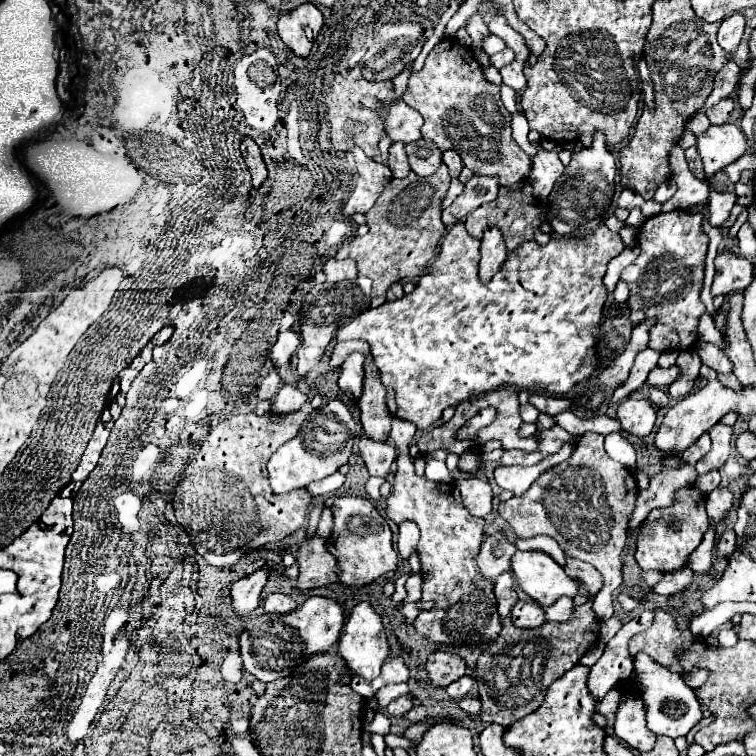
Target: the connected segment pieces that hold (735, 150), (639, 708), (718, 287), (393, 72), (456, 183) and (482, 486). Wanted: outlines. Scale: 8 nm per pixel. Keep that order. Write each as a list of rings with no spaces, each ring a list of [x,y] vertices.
[[[724,123],[712,125],[704,135],[698,137],[696,145],[704,161],[706,177],[712,177],[746,153],[748,139],[738,125]]]
[[[632,691],[622,697],[620,707],[616,711],[614,733],[618,739],[638,749],[640,753],[654,747],[656,735],[648,733],[648,727],[644,721],[644,701],[638,693]]]
[[[724,251],[714,263],[716,275],[712,283],[712,295],[730,295],[732,291],[742,291],[744,285],[750,285],[754,273],[754,263],[750,259]]]
[[[418,23],[382,25],[374,33],[374,45],[362,57],[358,67],[368,81],[394,79],[404,65],[420,55],[422,45],[424,39]]]
[[[454,179],[452,185],[450,185],[448,189],[444,201],[442,202],[442,209],[449,207],[457,197],[462,195],[462,193],[464,193],[464,183],[462,183],[460,179]]]
[[[464,479],[464,481],[456,481],[456,487],[462,493],[464,507],[472,515],[486,517],[492,511],[492,489],[490,489],[488,481]]]

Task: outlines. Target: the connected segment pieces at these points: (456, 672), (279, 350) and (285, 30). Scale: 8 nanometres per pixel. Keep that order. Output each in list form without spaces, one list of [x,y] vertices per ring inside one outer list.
[[[434,651],[426,661],[426,673],[434,687],[448,687],[452,681],[466,675],[466,663],[446,651]]]
[[[286,329],[278,335],[278,341],[276,345],[272,347],[272,353],[270,353],[270,359],[276,367],[284,365],[286,361],[290,361],[290,357],[296,353],[300,345],[300,335],[294,331],[294,329]]]
[[[304,3],[278,19],[278,35],[294,51],[294,55],[308,57],[312,41],[306,37],[306,27],[310,27],[312,33],[318,35],[322,25],[322,13],[312,3]]]

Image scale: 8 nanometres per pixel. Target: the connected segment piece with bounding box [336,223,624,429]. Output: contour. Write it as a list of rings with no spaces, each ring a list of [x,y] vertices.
[[[458,223],[448,229],[430,273],[420,277],[412,293],[396,301],[386,301],[376,309],[370,307],[362,311],[354,321],[338,329],[336,339],[366,339],[370,343],[373,360],[388,391],[386,403],[390,413],[416,423],[418,429],[428,429],[436,423],[446,407],[502,385],[564,395],[572,391],[576,383],[590,379],[598,369],[600,357],[596,343],[604,317],[602,309],[608,297],[604,273],[608,261],[620,255],[622,249],[624,243],[620,235],[612,233],[606,225],[600,225],[588,235],[552,239],[546,247],[530,241],[520,245],[514,253],[508,253],[500,273],[484,285],[478,283],[478,241]]]

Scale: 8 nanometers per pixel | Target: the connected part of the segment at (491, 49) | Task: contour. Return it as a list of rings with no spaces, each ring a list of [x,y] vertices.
[[[490,35],[486,41],[484,41],[484,51],[492,57],[492,55],[496,55],[496,53],[500,53],[500,51],[504,51],[506,49],[506,43],[500,39],[500,37],[496,37],[496,35]]]

